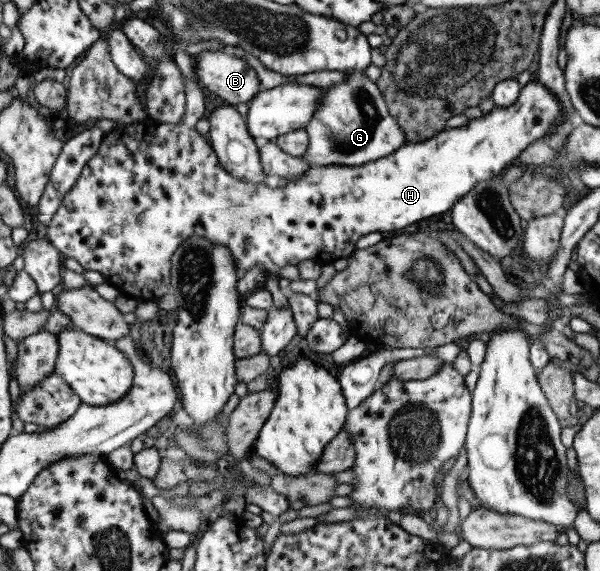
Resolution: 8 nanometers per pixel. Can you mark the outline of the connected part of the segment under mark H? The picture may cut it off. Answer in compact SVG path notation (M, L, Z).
M177 48L174 52L173 59L178 67L178 71L183 75L185 81L185 95L186 95L186 112L184 116L180 118L180 123L160 122L154 121L150 118L140 121L138 124L130 123L130 125L124 125L116 127L111 132L105 134L100 147L96 152L96 155L90 158L78 177L78 181L72 185L72 189L66 193L66 197L62 199L60 207L56 210L52 220L47 225L49 241L54 247L58 248L62 257L68 258L73 257L80 263L85 269L90 271L99 271L109 284L119 291L120 295L125 294L130 299L136 300L138 303L145 305L154 306L164 295L170 294L171 283L170 283L170 259L172 259L172 253L178 249L178 245L184 243L184 239L190 239L191 237L204 237L208 241L212 241L214 245L224 245L226 249L230 249L230 255L236 263L239 275L242 276L246 271L254 269L256 265L260 265L267 275L280 276L280 269L288 267L288 265L298 265L302 261L313 260L320 266L325 266L328 263L333 263L336 259L348 258L354 250L357 249L356 243L360 237L368 235L368 233L374 233L378 231L396 231L397 229L404 229L416 221L423 219L432 218L439 214L448 213L452 206L458 202L459 198L470 192L472 188L478 182L490 179L491 177L499 177L500 173L508 167L510 167L515 159L517 159L532 143L540 137L546 137L552 124L562 124L562 105L558 101L558 97L554 93L541 85L539 81L532 81L521 89L520 95L518 95L518 101L510 107L500 107L496 105L493 109L478 117L478 119L469 119L468 125L464 127L456 127L454 129L448 127L440 133L436 133L432 139L422 141L420 143L410 143L402 145L398 150L393 151L392 154L382 157L376 161L370 161L368 163L351 166L351 165L329 165L329 166L312 166L308 168L302 176L289 180L285 187L270 187L265 182L248 182L248 180L242 180L242 178L234 177L231 173L228 173L224 166L220 165L218 156L212 148L210 141L207 136L200 134L196 130L196 123L199 119L204 117L206 113L206 103L204 101L204 94L202 92L202 85L197 81L196 77L196 55L186 53L184 49Z

